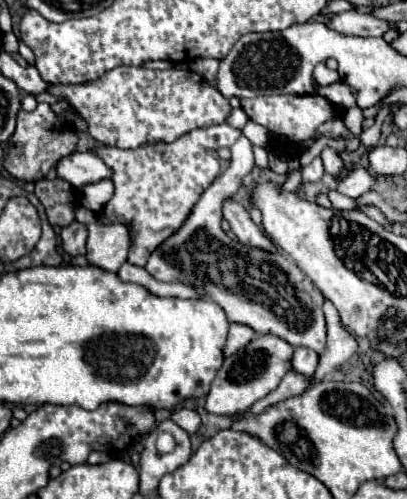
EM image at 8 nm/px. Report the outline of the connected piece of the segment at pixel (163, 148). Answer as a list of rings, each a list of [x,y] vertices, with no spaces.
[[[227,123],[193,129],[173,143],[143,143],[137,149],[119,147],[95,147],[91,153],[103,159],[113,171],[111,179],[115,183],[115,195],[109,201],[109,213],[101,211],[97,223],[125,223],[131,235],[129,263],[143,267],[149,255],[165,241],[193,211],[197,199],[203,195],[205,187],[213,183],[219,175],[219,161],[211,147],[231,147],[239,139],[241,131],[229,127]]]

